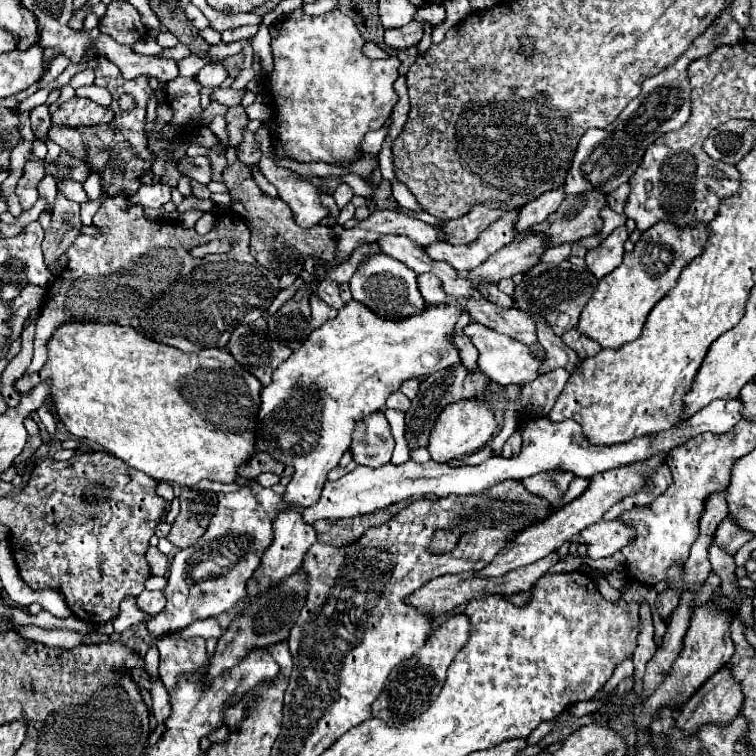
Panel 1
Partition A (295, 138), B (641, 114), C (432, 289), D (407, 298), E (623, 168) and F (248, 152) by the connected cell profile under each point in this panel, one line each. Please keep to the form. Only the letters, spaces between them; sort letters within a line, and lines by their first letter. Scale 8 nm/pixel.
A
B E
C
D
F

